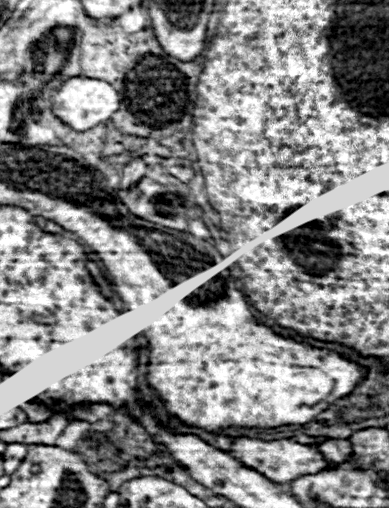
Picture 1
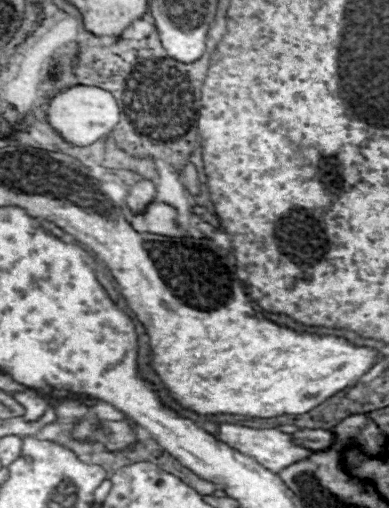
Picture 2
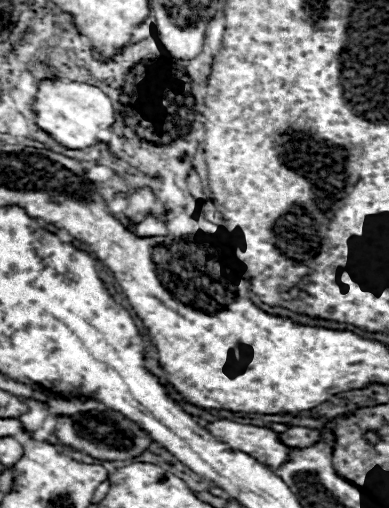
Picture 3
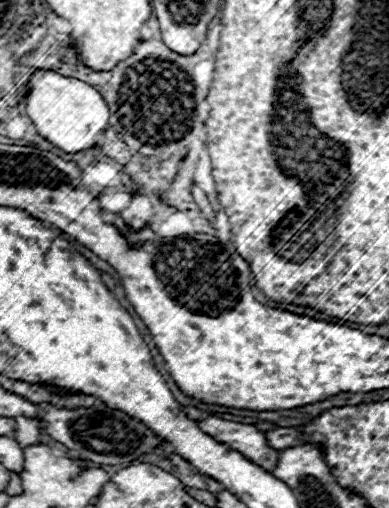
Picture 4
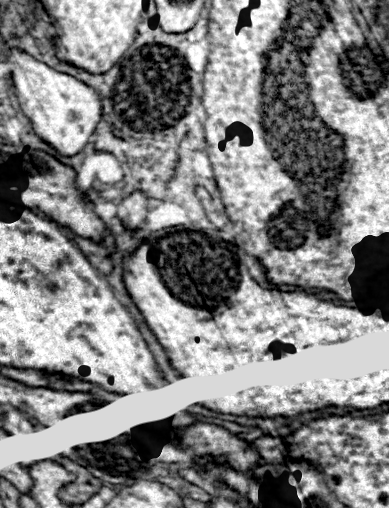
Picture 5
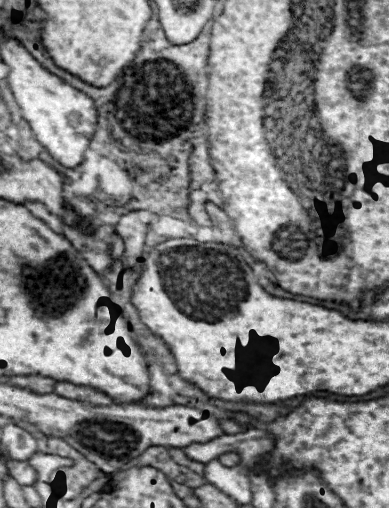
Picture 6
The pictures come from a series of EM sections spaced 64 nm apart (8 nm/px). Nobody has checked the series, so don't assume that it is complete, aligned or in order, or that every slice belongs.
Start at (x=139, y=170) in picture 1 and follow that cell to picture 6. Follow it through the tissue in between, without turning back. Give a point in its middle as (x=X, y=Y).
(x=134, y=232)

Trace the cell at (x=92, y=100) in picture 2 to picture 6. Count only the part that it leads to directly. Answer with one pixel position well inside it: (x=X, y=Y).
(x=64, y=120)

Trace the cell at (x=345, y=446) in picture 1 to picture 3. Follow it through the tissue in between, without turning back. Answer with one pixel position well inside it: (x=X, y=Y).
(x=297, y=437)

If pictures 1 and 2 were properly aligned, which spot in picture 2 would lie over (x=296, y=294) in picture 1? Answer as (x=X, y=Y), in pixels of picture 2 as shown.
(x=293, y=290)

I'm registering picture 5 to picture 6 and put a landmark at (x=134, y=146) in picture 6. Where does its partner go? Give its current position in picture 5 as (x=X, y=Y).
(x=131, y=135)

